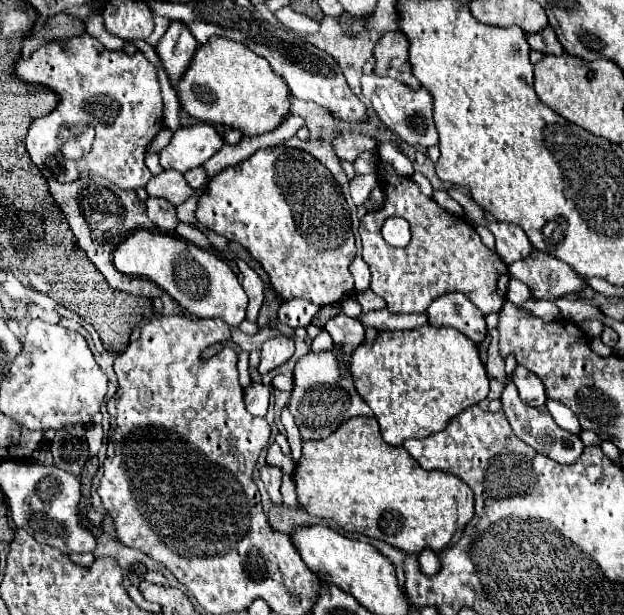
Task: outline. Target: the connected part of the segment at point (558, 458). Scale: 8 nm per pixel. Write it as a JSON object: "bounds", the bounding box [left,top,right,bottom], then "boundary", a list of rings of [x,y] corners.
{"bounds":[501,382,585,464],"boundary":[[[513,382],[505,384],[503,394],[501,394],[501,404],[503,404],[503,412],[505,412],[505,416],[507,416],[513,432],[523,442],[527,442],[539,454],[549,456],[549,458],[553,458],[559,464],[575,464],[577,462],[577,458],[581,456],[581,452],[585,448],[583,442],[581,442],[581,438],[577,438],[573,434],[567,434],[567,430],[563,430],[561,426],[557,426],[549,412],[539,412],[537,408],[531,408],[527,404],[523,404],[521,398],[519,398],[519,394],[517,394],[517,386]]]}

